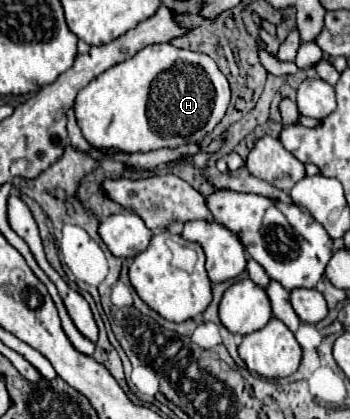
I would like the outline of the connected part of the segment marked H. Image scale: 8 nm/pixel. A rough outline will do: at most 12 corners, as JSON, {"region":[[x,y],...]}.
{"region":[[148,45],[76,97],[94,147],[202,139],[230,87],[214,59]]}

